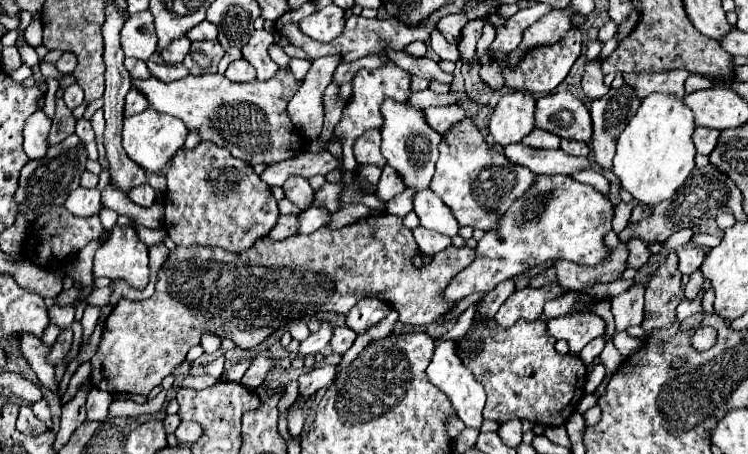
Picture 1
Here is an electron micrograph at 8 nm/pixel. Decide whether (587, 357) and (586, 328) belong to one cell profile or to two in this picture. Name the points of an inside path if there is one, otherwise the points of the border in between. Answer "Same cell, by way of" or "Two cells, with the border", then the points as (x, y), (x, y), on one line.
Two cells, with the border (579, 356), (582, 349), (590, 341), (594, 340), (597, 337), (602, 337), (604, 334), (606, 334)

